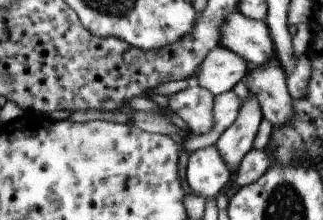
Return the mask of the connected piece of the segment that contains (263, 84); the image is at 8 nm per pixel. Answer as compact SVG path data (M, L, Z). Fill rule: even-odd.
M275 56L267 65L257 68L252 66L246 78L249 90L258 95L264 118L275 129L291 125L294 118L287 77Z

